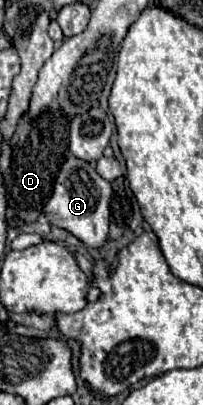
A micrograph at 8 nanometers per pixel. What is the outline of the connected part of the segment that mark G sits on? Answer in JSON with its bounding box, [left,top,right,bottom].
[43,157,111,247]

